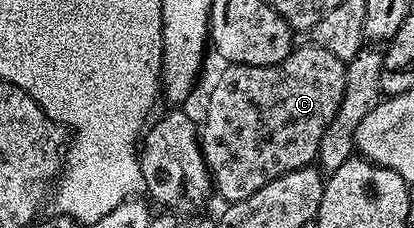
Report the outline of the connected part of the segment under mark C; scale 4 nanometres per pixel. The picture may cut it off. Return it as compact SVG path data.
M312 45L304 46L294 46L289 56L275 65L256 67L255 65L238 63L226 66L224 68L226 71L218 77L217 84L209 91L209 100L205 103L205 124L202 122L199 127L199 142L205 164L209 166L212 186L215 188L216 194L218 191L225 198L224 202L226 204L238 203L247 197L251 197L251 193L263 189L263 185L267 185L295 169L310 166L317 158L317 150L319 149L319 141L323 137L323 129L335 117L335 109L339 109L339 105L343 101L343 89L347 85L347 77L345 76L346 60L335 57L335 53L327 53L327 49L319 49Z

